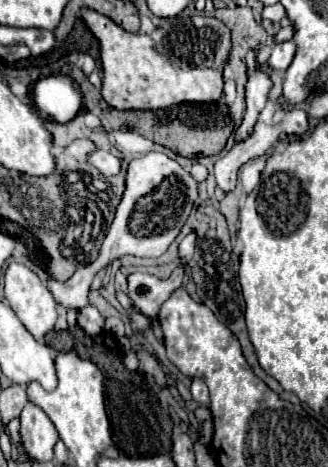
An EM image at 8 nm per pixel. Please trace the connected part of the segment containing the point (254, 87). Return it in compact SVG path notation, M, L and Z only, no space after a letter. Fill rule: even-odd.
M254 51L248 53L246 65L248 65L248 73L250 73L250 79L246 83L246 113L244 113L242 125L236 131L236 141L242 141L252 133L256 117L262 111L262 107L266 105L268 91L272 87L272 81L268 79L268 75L260 73L256 69L256 53Z

